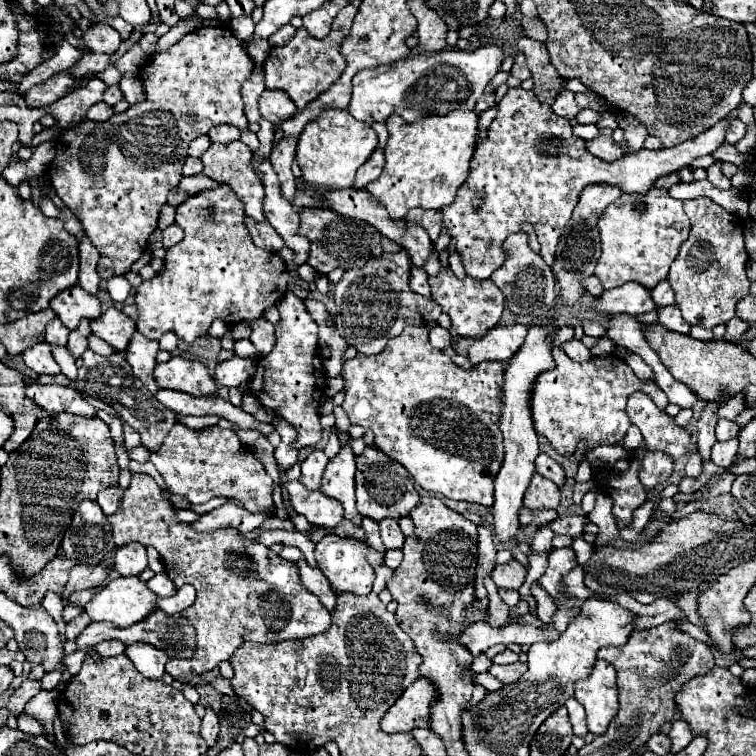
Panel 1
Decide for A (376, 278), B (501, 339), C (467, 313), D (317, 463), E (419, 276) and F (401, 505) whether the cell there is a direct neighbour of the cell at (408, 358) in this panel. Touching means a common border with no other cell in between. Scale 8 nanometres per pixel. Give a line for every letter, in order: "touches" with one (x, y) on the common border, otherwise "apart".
A: touches (390, 339)
B: touches (487, 360)
C: apart
D: apart
E: apart
F: touches (397, 462)

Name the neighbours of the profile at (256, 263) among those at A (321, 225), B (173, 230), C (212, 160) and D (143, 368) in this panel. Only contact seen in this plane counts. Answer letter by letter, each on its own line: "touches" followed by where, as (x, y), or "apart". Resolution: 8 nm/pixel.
A: apart
B: touches (182, 239)
C: touches (236, 196)
D: touches (146, 336)

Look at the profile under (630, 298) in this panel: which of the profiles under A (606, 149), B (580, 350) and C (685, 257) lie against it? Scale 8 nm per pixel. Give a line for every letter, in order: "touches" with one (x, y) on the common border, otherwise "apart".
A: apart
B: apart
C: apart

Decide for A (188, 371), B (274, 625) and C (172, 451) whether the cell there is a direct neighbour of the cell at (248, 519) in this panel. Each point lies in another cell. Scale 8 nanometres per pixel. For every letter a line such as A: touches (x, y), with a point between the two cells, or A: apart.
A: apart
B: touches (216, 529)
C: touches (247, 508)

